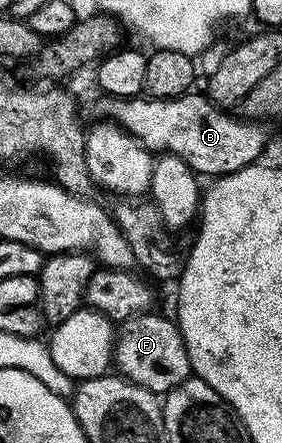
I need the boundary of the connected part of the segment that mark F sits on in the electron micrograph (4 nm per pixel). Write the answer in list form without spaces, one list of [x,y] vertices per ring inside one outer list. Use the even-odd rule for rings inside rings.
[[[157,311],[129,317],[117,326],[112,365],[127,381],[159,395],[175,389],[192,373],[188,347],[184,347],[182,332],[171,318],[169,321],[168,318],[161,317]]]

